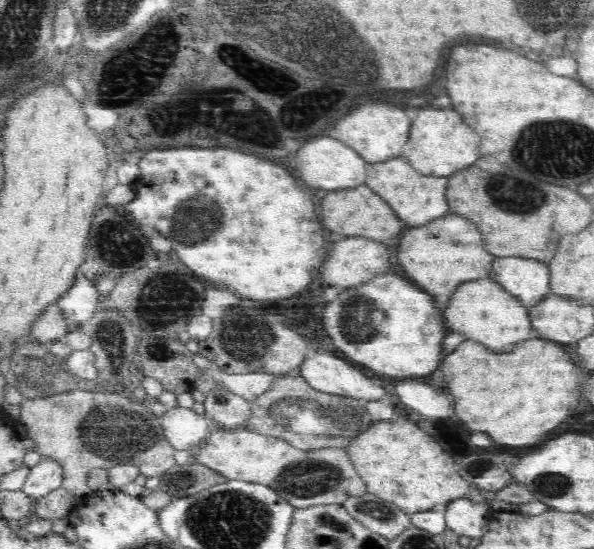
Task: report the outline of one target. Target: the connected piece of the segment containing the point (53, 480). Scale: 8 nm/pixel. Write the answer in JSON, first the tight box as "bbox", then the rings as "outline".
{"bbox":[21,458,63,502],"outline":[[[42,458],[37,465],[31,468],[21,490],[33,502],[40,501],[61,487],[63,476],[61,466],[56,461]]]}

